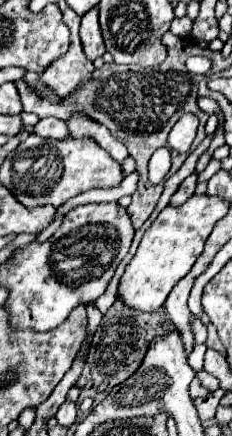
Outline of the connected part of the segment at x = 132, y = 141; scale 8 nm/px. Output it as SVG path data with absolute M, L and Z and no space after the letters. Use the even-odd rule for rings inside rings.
M170 32L164 34L162 42L168 48L168 58L162 62L162 66L156 66L150 72L142 72L138 66L120 66L116 62L104 64L102 68L94 70L92 82L82 84L82 88L78 86L68 98L64 98L60 102L50 102L46 98L40 98L32 86L28 86L24 80L16 80L16 88L20 92L24 112L38 114L40 118L54 116L60 120L68 120L72 114L84 114L90 120L104 124L110 130L110 134L128 148L128 154L136 160L136 172L140 176L136 192L132 194L132 204L128 206L128 214L132 218L134 228L140 228L148 220L148 216L152 214L152 210L156 208L156 204L160 200L164 182L160 182L156 186L152 186L148 182L148 160L154 154L154 150L158 150L160 146L166 146L166 138L168 138L168 132L172 130L172 126L184 114L192 112L200 120L198 138L194 140L194 148L206 138L204 126L206 126L208 114L202 112L196 104L196 88L198 88L198 80L202 76L194 76L194 74L186 72L184 62L188 56L210 58L210 54L214 54L214 52L202 50L194 44L194 40L184 40Z

